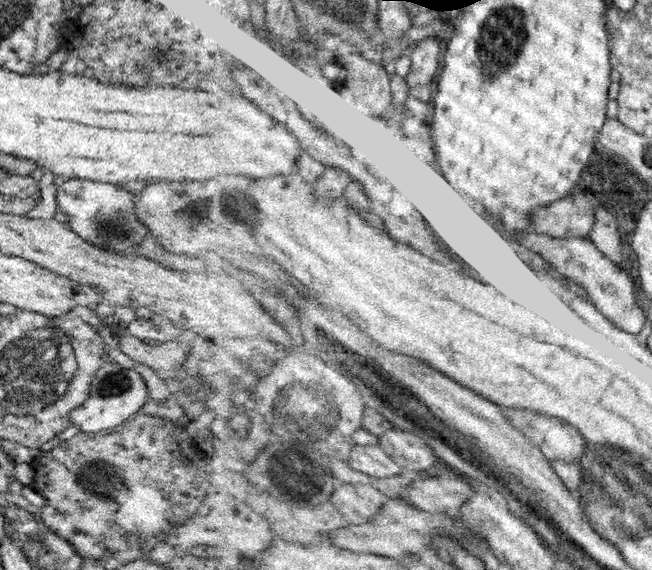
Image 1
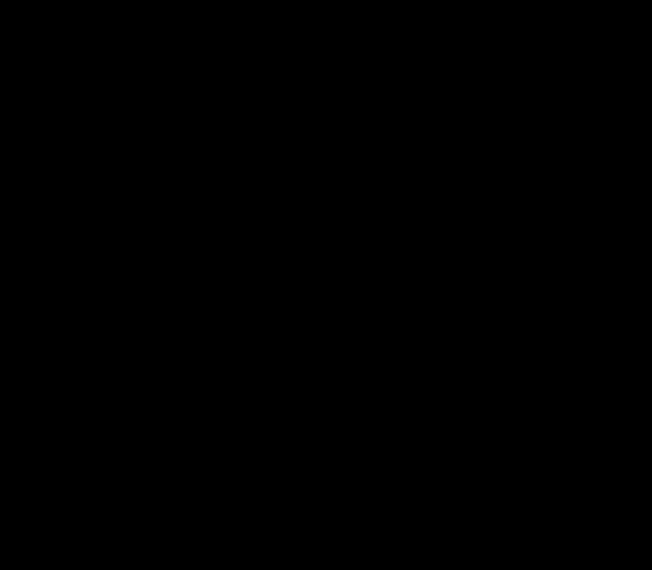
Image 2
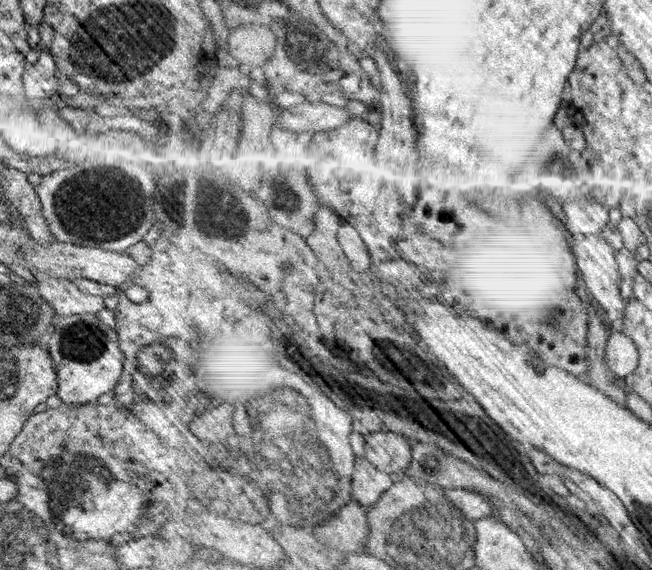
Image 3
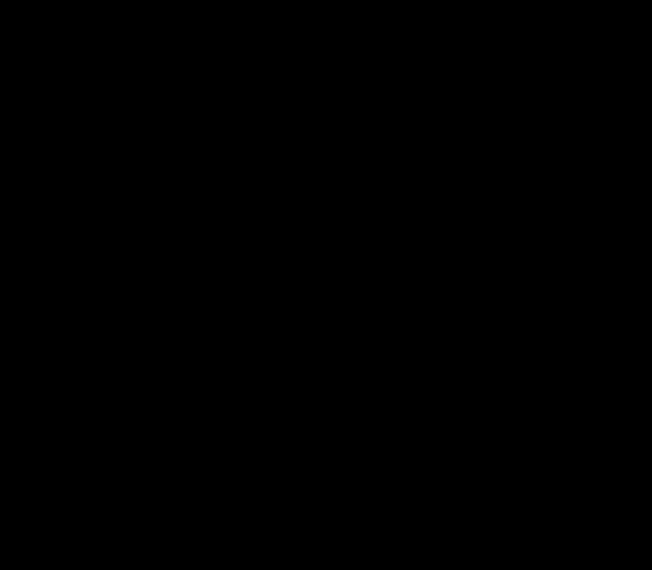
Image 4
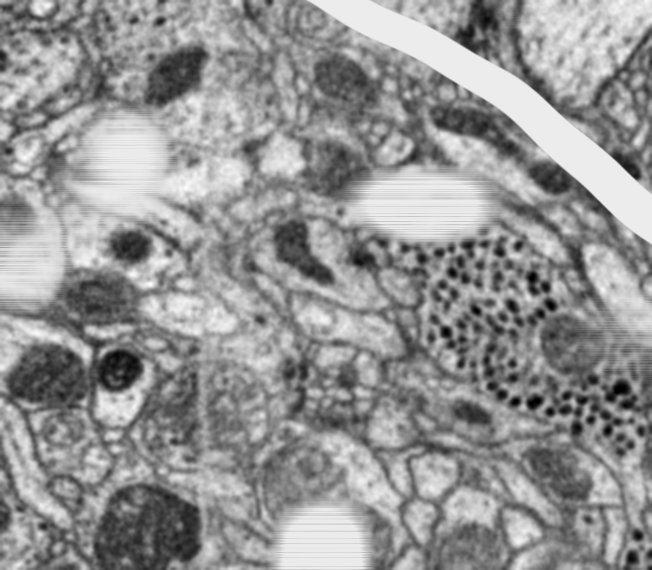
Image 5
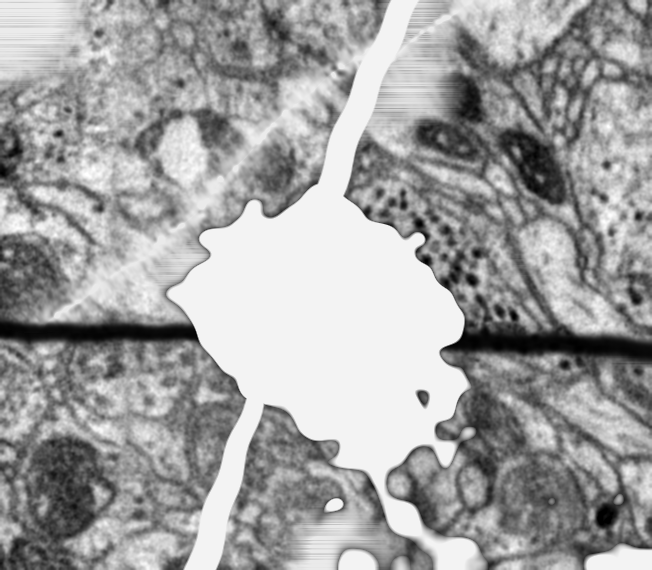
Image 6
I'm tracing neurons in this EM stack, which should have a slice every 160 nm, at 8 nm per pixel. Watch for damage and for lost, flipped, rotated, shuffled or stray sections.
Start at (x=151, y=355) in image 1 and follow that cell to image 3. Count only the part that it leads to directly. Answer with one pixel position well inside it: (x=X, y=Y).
(x=64, y=298)

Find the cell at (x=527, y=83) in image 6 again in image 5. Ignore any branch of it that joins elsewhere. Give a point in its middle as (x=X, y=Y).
(x=617, y=100)

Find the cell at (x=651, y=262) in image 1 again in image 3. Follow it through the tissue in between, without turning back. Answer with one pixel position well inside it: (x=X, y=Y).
(x=597, y=261)

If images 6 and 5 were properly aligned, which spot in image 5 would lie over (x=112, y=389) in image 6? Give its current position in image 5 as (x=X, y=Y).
(x=190, y=450)

